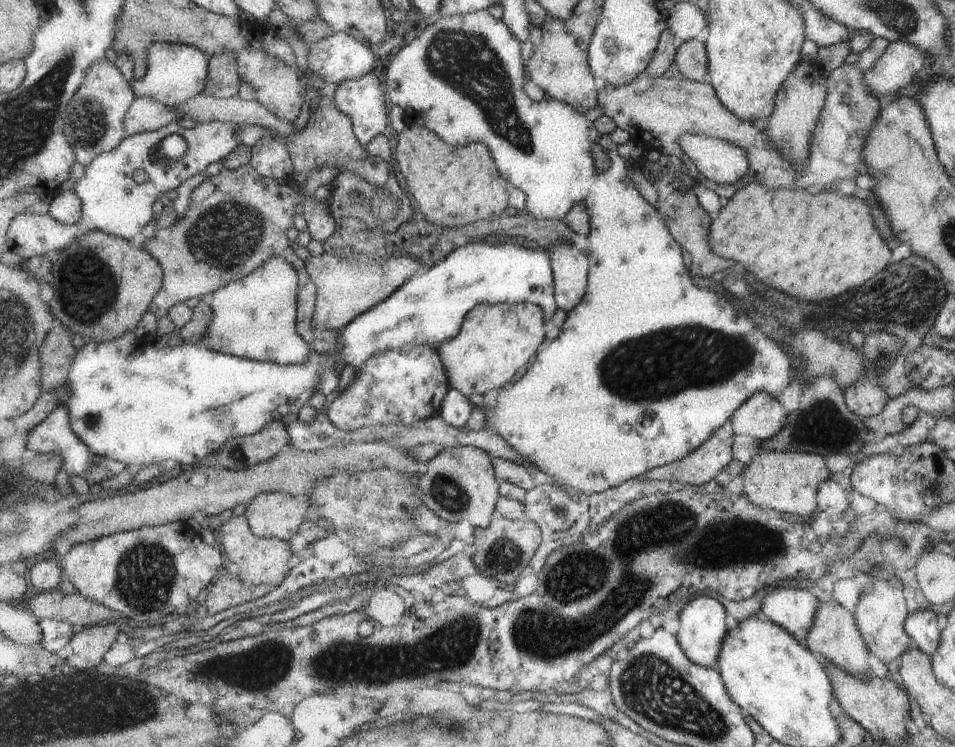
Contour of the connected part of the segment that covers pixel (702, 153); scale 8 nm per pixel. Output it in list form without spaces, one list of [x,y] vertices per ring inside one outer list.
[[[685,134],[679,138],[681,148],[687,152],[689,158],[697,165],[697,169],[707,180],[718,185],[731,185],[738,182],[747,172],[747,153],[743,152],[739,146],[729,144],[725,140],[717,140],[711,136],[701,136],[701,134]]]

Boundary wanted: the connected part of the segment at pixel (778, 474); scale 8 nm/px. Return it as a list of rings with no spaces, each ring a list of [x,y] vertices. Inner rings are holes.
[[[761,451],[755,454],[741,470],[742,491],[744,497],[757,508],[771,508],[783,514],[811,517],[817,509],[815,490],[817,484],[827,480],[829,469],[822,457],[805,452],[775,452]]]

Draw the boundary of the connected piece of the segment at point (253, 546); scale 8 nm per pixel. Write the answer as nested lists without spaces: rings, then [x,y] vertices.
[[[245,515],[231,517],[219,529],[221,543],[224,546],[224,551],[228,554],[229,562],[233,562],[240,567],[239,578],[247,588],[267,584],[271,589],[275,589],[279,584],[283,584],[283,580],[291,572],[290,562],[294,556],[289,542],[277,537],[259,538],[251,530]]]

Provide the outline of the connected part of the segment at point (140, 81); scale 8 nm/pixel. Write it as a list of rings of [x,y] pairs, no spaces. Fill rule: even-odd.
[[[155,42],[147,50],[147,67],[141,74],[135,66],[135,58],[129,54],[118,54],[115,64],[117,68],[126,76],[127,82],[134,89],[136,98],[149,98],[165,106],[175,107],[183,104],[197,94],[206,90],[210,56],[199,50],[196,46],[183,43]]]

